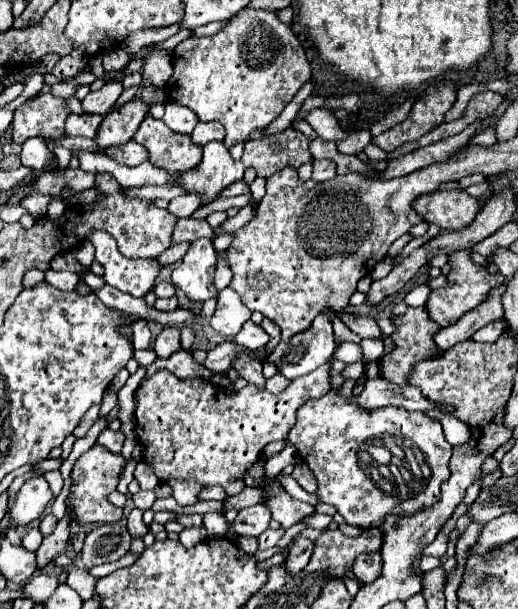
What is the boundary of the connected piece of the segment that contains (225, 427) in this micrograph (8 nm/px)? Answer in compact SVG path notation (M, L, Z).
M330 362L316 368L314 372L294 380L290 390L274 396L266 390L258 390L254 384L244 386L236 394L226 394L222 386L216 386L206 380L180 380L170 370L158 370L152 378L142 380L138 388L138 414L136 414L136 432L138 442L142 444L144 462L154 468L154 474L160 482L172 486L172 496L180 506L192 506L200 500L200 492L212 486L220 486L226 494L238 494L246 484L244 476L250 466L260 458L262 450L274 440L286 440L286 434L296 422L296 410L302 402L310 398L322 398L328 386L328 368Z

